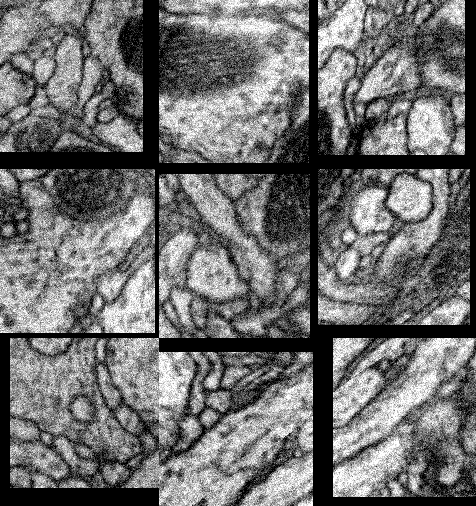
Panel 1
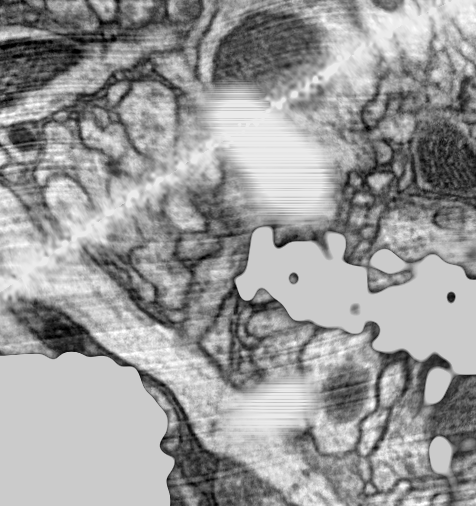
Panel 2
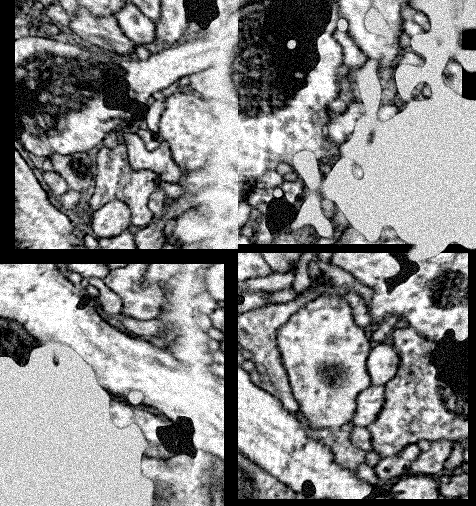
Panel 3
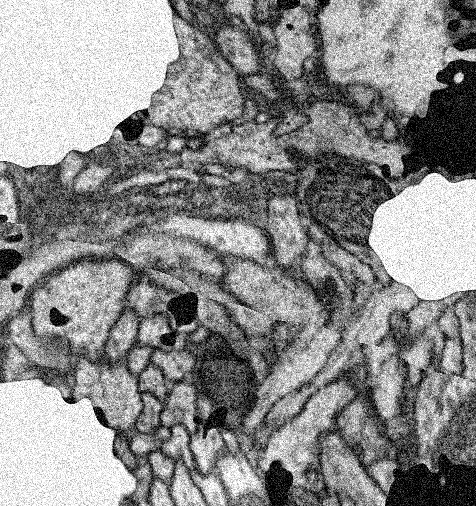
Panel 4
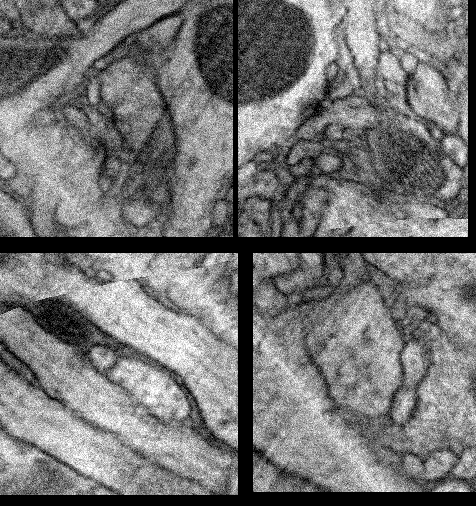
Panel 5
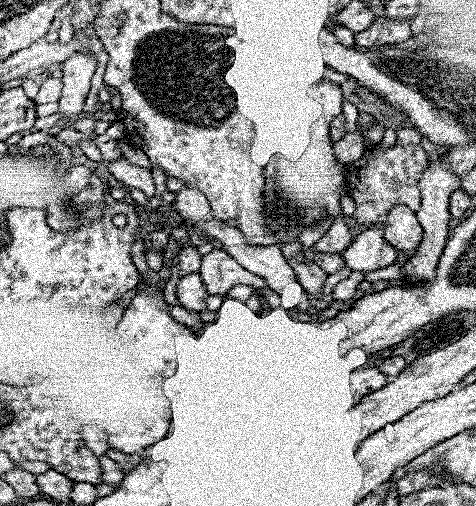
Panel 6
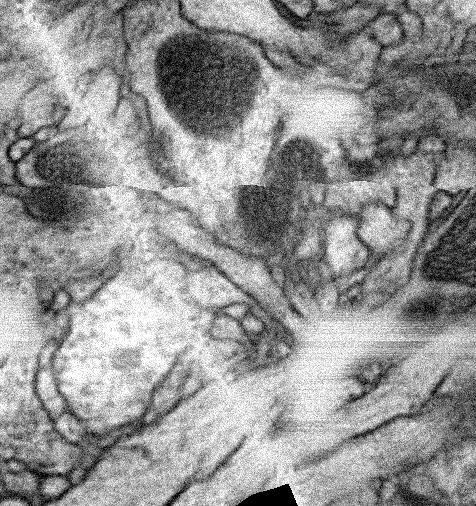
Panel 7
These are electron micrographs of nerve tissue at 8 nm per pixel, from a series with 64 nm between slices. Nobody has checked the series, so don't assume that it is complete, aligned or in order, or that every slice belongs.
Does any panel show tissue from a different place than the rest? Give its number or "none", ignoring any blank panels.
4

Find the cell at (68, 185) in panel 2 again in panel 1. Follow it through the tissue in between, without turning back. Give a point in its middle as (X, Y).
(408, 198)

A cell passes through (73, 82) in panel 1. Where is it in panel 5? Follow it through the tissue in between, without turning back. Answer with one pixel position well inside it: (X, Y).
(362, 37)

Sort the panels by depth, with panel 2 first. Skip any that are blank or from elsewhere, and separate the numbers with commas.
2, 3, 5, 6, 7, 1

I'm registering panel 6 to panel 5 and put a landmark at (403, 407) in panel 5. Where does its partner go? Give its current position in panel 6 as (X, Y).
(92, 439)

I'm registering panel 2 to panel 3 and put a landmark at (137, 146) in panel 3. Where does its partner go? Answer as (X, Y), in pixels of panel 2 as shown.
(91, 123)

